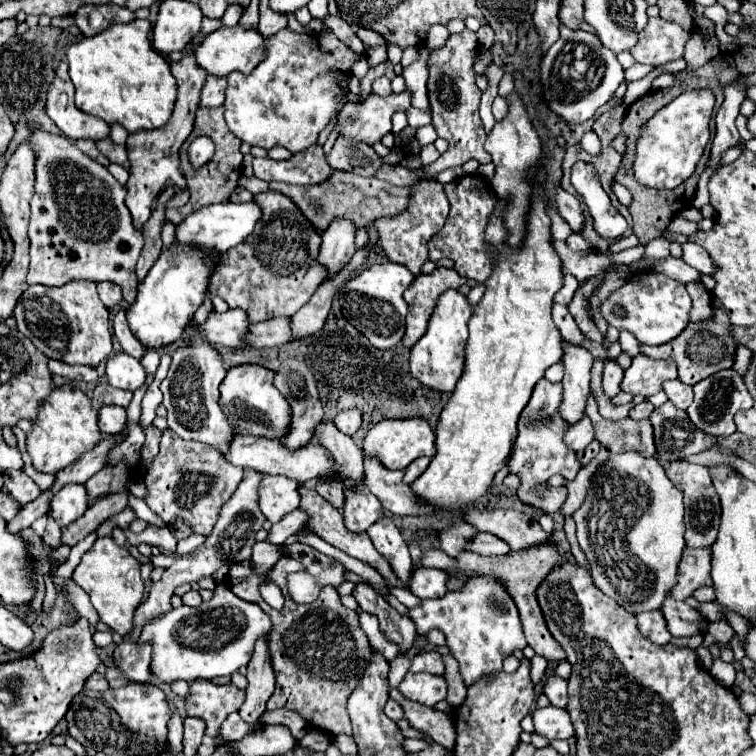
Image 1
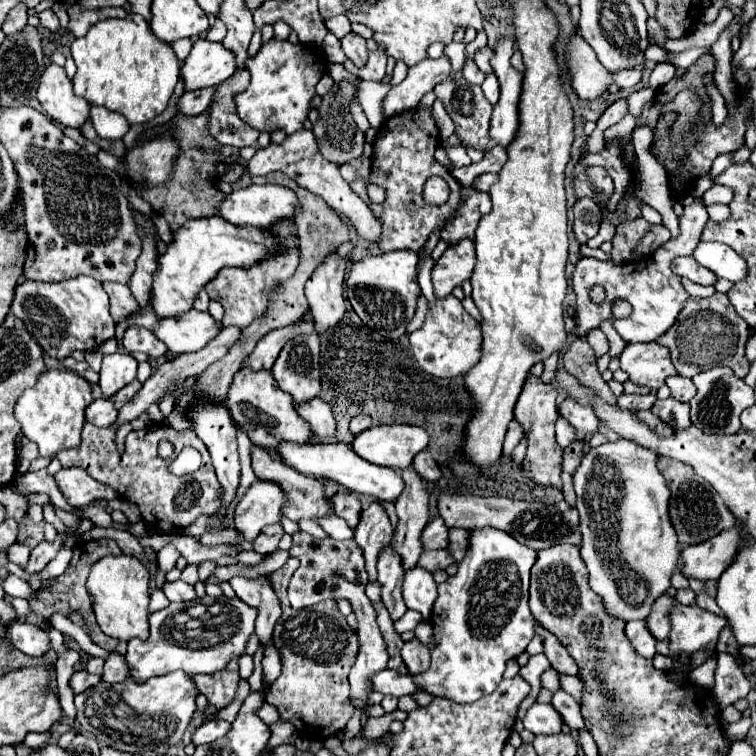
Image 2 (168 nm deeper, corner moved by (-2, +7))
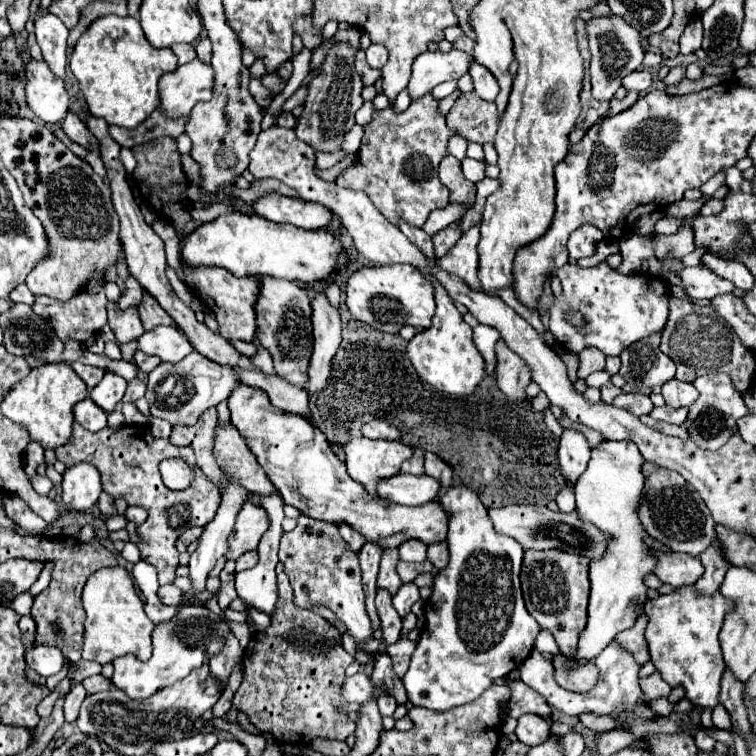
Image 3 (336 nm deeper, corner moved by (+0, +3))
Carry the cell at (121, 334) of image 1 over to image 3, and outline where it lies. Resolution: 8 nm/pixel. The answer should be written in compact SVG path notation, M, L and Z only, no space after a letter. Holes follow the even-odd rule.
M141 351L135 353L135 365L137 365L137 369L143 371L143 373L151 373L159 363L161 363L159 357L149 357L149 355L141 353Z

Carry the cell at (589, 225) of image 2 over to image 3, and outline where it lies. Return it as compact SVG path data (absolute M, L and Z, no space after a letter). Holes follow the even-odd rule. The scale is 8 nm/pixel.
M583 225L577 231L571 233L569 241L567 241L567 249L569 249L569 257L573 261L581 259L581 257L591 257L597 251L597 245L601 243L603 233L599 229L595 229L593 225Z

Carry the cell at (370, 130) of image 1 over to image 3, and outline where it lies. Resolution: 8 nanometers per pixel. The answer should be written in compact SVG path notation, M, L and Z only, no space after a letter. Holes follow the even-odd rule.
M451 49L447 53L443 51L425 51L421 53L415 61L413 61L413 77L409 81L409 93L411 93L411 99L419 99L423 97L425 93L429 93L435 85L443 83L443 81L451 81L451 79L459 79L461 75L465 75L473 63L473 55L465 53L465 51L459 51L459 49Z

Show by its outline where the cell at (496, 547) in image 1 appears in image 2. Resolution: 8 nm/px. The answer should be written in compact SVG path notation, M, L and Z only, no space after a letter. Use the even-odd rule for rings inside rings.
M451 529L449 531L449 551L453 553L453 559L457 563L463 561L465 553L469 549L469 537L471 537L469 529Z

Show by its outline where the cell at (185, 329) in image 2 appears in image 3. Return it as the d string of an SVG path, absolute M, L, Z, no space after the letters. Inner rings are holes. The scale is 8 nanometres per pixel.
M157 327L149 333L143 333L137 339L137 349L171 363L185 359L193 351L187 335L177 327Z

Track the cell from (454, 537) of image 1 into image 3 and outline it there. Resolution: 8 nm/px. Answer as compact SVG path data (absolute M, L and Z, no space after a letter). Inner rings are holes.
M407 541L399 547L399 559L403 561L425 561L427 559L427 547L421 541Z

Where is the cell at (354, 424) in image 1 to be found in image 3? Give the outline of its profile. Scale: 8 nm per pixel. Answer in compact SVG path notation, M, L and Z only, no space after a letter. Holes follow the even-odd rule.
M379 419L363 425L361 433L363 433L363 437L369 437L369 439L387 439L387 441L401 441L401 437L403 437L397 427L385 423L385 421L379 421Z

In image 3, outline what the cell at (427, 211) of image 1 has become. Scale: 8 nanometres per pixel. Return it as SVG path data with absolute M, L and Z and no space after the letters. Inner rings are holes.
M427 93L421 101L411 101L401 113L393 107L385 107L383 111L375 111L363 129L365 137L357 151L355 165L341 171L335 183L339 187L365 191L391 223L403 219L415 227L423 227L433 209L449 205L449 189L441 185L437 167L441 159L449 155L447 143L457 133L447 125L445 115L439 113L439 101Z

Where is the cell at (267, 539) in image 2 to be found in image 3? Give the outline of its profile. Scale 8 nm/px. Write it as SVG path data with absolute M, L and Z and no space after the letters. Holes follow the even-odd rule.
M249 551L249 553L245 553L245 555L241 555L239 559L237 559L237 573L239 571L245 571L245 569L251 569L251 567L255 567L255 563L257 563L257 551Z

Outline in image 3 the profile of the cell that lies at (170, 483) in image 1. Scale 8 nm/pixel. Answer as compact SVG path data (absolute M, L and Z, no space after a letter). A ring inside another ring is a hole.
M79 423L73 425L73 437L55 451L57 459L63 461L67 467L77 465L79 461L93 463L101 473L103 491L111 495L121 495L127 499L129 505L143 505L149 511L147 521L137 527L137 535L141 537L141 559L151 563L157 569L159 585L173 583L175 569L179 565L179 551L175 549L175 541L181 537L183 531L195 525L207 525L221 503L221 495L217 487L195 467L193 449L175 447L169 439L155 439L145 425L129 425L121 429L105 427L97 433L83 429ZM163 459L183 459L185 463L193 465L195 477L185 491L169 491L159 473L159 463Z

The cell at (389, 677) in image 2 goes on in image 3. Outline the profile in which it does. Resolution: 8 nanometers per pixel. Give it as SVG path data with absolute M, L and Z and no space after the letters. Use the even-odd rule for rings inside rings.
M363 671L355 673L353 677L345 679L345 685L341 687L341 695L347 703L365 703L369 701L373 695L385 695L385 689L379 689L373 685L373 681L369 677L365 677Z

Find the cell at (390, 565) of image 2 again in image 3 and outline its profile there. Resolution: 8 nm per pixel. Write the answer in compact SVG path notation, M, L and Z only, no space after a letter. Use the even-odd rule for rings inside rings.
M379 589L377 591L375 605L377 605L379 619L381 619L383 641L387 645L391 645L391 643L395 643L399 639L399 633L401 633L401 617L395 613L395 609L391 605L391 597L389 597L389 593L385 589Z

